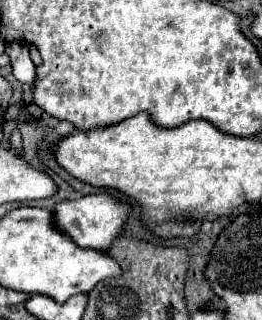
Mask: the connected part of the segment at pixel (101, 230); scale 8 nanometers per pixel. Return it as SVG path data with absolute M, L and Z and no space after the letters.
M107 193L99 195L83 195L73 201L63 201L57 205L55 215L57 215L57 225L65 229L65 235L73 237L77 245L85 249L97 249L97 251L107 251L115 239L121 237L125 231L127 219L131 215L133 207L127 201L115 199Z

